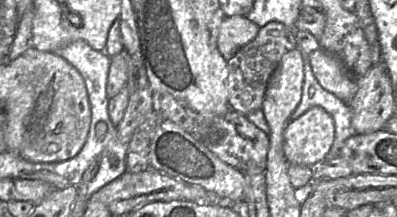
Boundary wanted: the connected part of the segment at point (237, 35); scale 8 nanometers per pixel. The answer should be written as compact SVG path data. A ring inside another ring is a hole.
M245 16L225 17L220 25L217 47L228 62L258 34L260 27Z

